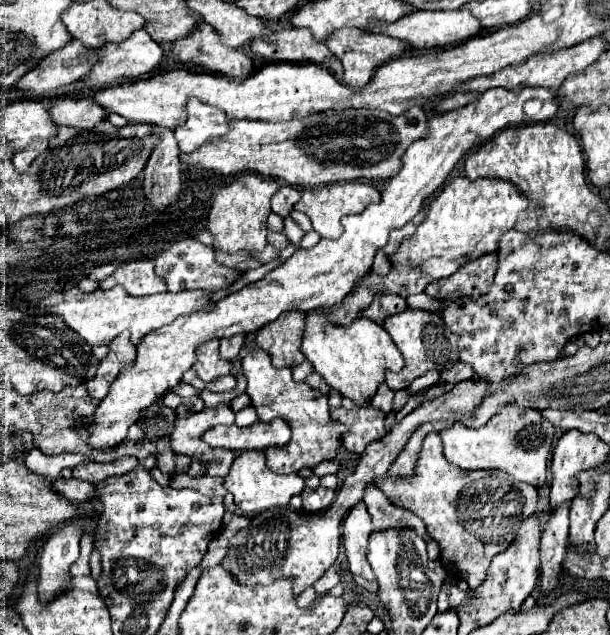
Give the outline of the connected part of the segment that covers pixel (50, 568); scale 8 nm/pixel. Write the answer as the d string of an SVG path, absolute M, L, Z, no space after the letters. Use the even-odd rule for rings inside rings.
M69 522L63 526L57 534L49 536L49 540L43 544L43 552L39 556L39 596L43 600L55 598L55 592L61 592L69 584L69 566L79 558L79 538L81 538L83 526L81 522Z

